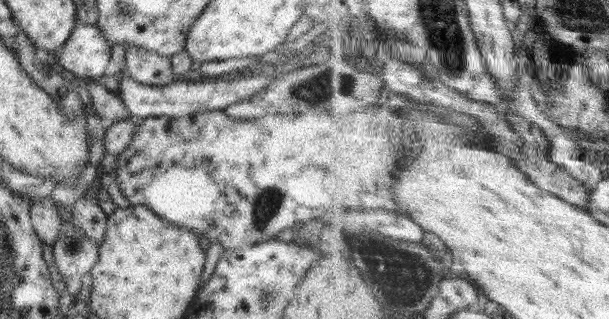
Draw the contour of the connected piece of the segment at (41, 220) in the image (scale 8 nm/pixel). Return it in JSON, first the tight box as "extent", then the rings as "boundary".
{"extent":[30,202,63,246],"boundary":[[[49,202],[32,203],[30,219],[32,227],[42,242],[53,246],[55,239],[61,234],[63,224],[55,206]]]}

